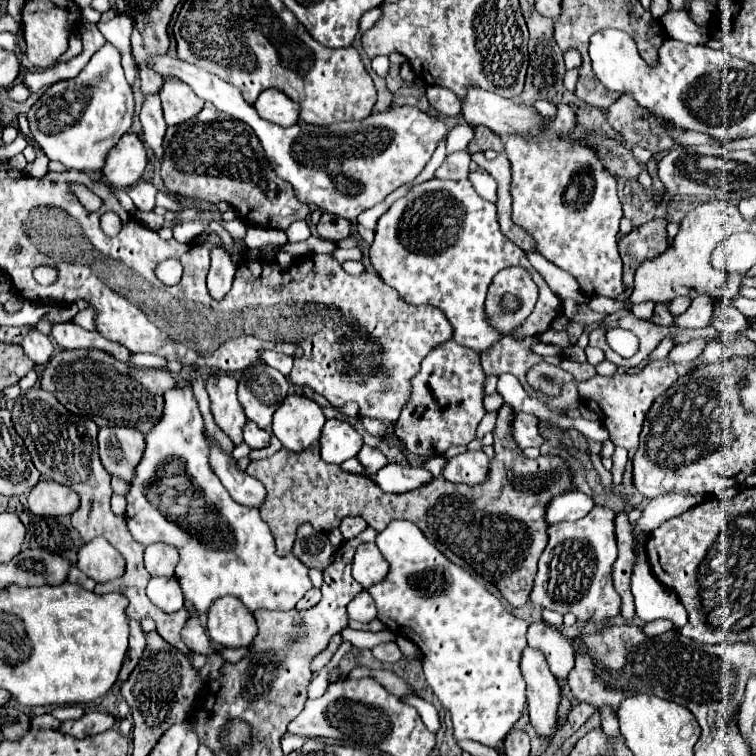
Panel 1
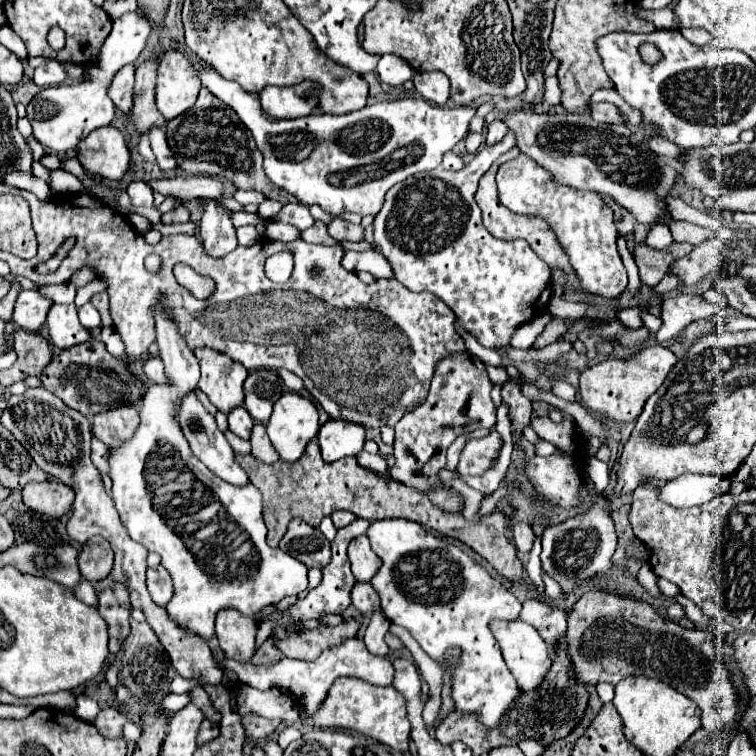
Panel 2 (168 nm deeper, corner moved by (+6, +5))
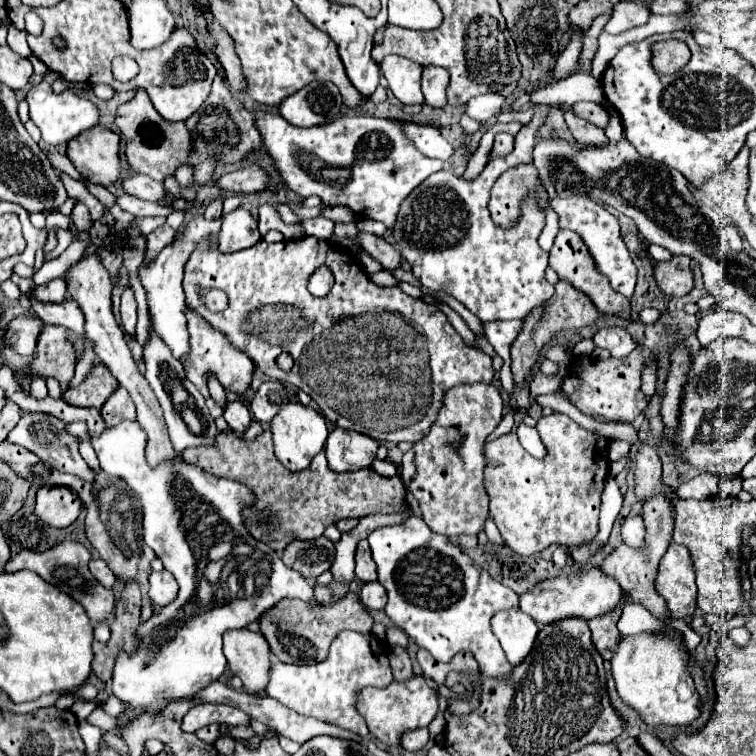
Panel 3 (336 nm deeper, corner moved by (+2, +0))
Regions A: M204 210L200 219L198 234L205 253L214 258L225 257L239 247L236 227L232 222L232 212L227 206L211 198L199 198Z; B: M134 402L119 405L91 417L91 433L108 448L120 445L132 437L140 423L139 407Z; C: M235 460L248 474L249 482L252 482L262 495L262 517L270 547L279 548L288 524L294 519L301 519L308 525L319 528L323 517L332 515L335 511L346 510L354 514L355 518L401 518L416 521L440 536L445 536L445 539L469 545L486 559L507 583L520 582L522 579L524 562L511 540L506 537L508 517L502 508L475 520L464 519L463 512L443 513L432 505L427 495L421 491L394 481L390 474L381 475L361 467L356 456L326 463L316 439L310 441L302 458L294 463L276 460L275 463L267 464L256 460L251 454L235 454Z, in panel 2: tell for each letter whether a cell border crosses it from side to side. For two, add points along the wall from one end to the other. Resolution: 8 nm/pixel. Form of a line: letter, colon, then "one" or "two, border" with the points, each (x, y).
A: one
B: one
C: one

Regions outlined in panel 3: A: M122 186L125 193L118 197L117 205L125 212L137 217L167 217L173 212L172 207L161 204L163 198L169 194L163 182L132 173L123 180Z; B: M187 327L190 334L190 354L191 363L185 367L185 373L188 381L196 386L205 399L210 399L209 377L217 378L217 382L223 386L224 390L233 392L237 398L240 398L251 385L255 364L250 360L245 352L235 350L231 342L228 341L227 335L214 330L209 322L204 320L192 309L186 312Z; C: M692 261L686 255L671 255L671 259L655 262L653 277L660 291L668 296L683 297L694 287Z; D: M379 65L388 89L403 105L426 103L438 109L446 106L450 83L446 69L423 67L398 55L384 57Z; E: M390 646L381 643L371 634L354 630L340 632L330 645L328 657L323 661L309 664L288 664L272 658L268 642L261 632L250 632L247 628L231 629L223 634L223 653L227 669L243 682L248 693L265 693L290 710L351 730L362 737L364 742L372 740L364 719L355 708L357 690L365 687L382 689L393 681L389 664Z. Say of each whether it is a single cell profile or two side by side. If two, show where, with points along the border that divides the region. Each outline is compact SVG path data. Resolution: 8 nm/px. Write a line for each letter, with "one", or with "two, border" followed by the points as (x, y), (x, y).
A: two, border (125, 193), (143, 199), (160, 203)
B: one
C: one
D: two, border (423, 67), (420, 80), (423, 102)
E: two, border (272, 658), (268, 675), (263, 692)

